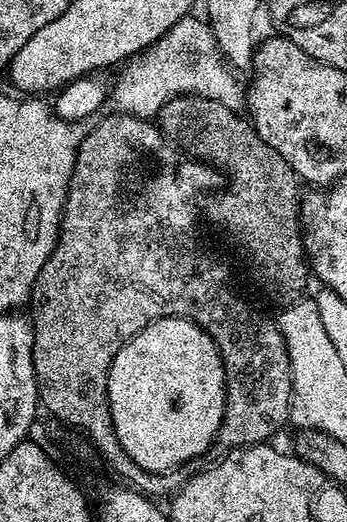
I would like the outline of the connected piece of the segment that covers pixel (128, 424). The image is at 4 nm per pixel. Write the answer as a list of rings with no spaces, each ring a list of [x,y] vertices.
[[[167,316],[125,341],[108,375],[115,434],[138,466],[166,473],[187,465],[214,444],[224,417],[225,370],[216,343],[187,317]]]

